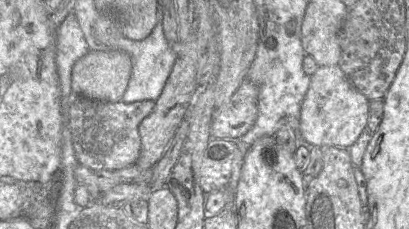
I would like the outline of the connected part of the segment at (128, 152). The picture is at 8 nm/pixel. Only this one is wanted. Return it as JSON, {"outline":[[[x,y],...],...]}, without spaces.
{"outline":[[[72,92],[69,98],[69,128],[79,164],[92,171],[118,170],[134,165],[141,151],[139,126],[153,111],[155,102],[133,103],[91,100]]]}

